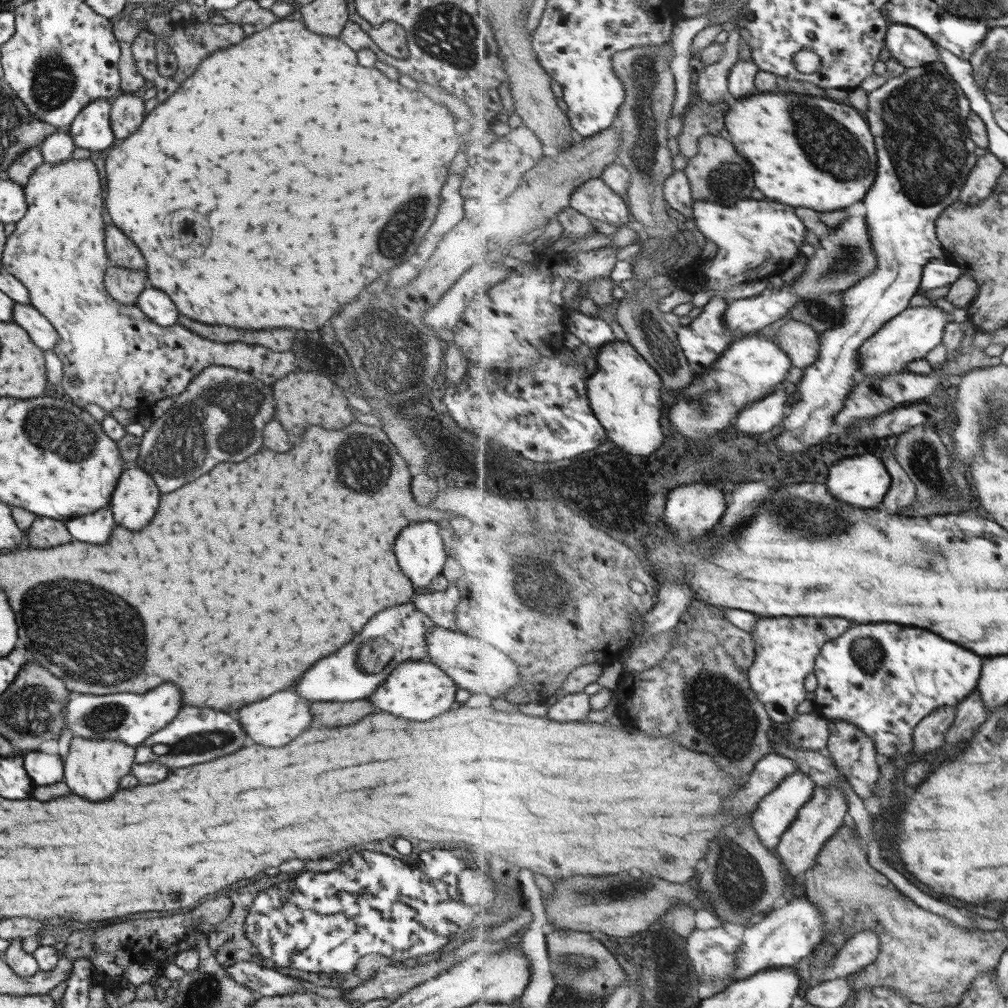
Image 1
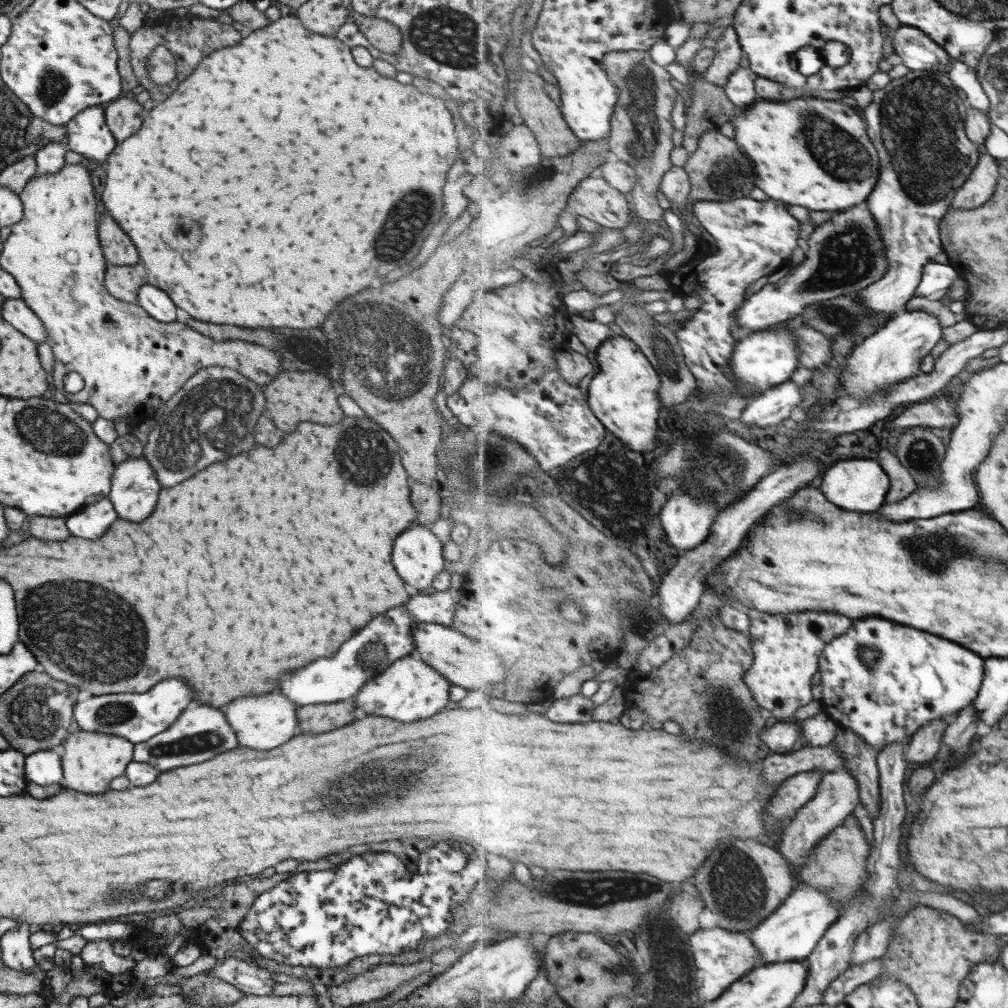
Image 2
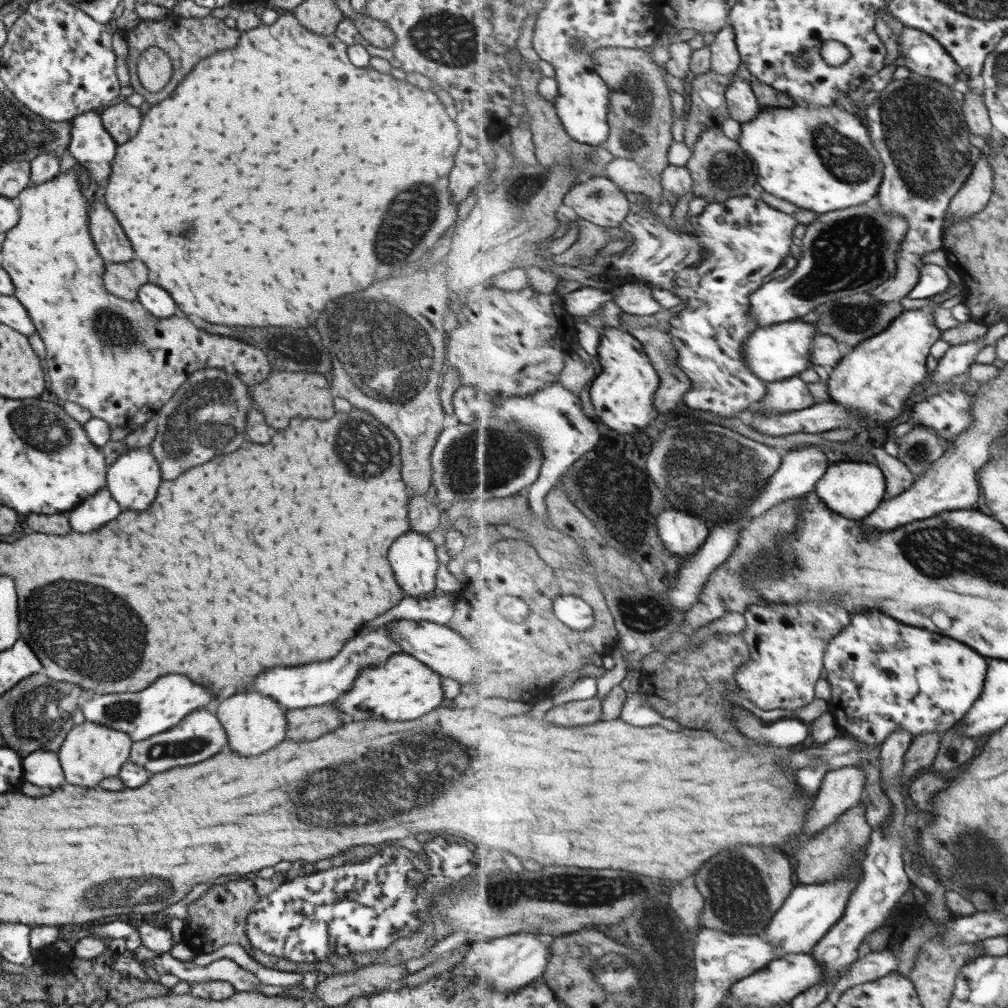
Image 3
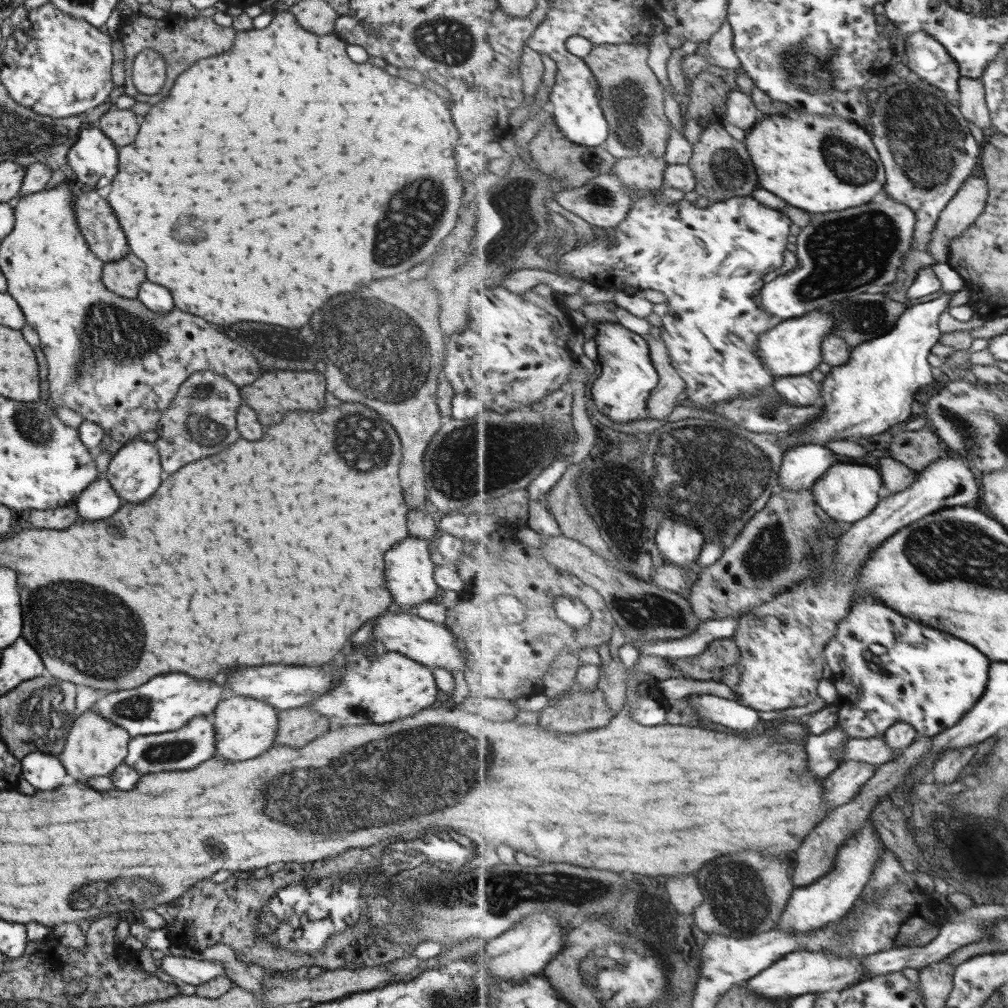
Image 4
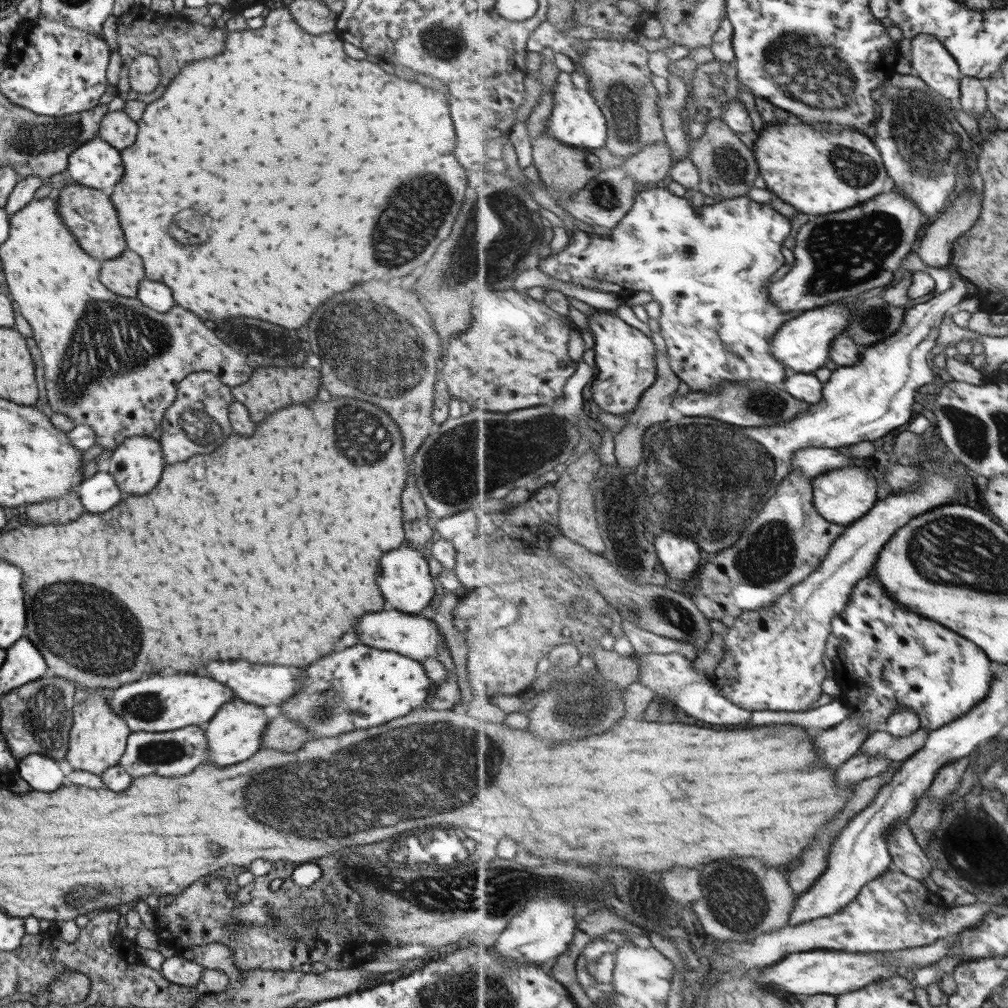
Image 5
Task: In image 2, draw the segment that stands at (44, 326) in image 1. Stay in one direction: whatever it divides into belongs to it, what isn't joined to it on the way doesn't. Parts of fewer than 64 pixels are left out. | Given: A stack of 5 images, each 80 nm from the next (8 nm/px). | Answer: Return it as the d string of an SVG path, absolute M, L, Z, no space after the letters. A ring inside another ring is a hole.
M5 298L1 318L36 344L38 342L46 342L46 330L42 326L42 322L21 298Z

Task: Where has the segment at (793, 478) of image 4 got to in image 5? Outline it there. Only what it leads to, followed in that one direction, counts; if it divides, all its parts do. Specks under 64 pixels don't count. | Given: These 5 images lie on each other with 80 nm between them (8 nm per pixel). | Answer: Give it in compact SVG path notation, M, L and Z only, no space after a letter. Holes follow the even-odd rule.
M806 448L801 450L793 462L793 472L802 471L813 480L835 468L854 466L854 460L836 448Z

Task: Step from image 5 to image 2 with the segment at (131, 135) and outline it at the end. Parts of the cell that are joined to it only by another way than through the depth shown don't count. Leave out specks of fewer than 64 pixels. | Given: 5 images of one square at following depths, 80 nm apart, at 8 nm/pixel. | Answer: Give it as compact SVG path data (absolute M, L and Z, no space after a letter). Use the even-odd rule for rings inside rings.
M123 95L105 107L106 124L117 142L122 142L134 134L144 116L144 108L133 96Z

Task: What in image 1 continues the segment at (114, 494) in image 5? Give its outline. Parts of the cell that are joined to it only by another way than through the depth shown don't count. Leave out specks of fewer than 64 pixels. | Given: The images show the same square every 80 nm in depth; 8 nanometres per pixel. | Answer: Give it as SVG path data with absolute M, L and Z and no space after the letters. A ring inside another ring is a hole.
M106 505L82 518L73 518L64 523L74 540L90 544L104 544L110 538L110 532L116 524L112 514L110 505Z

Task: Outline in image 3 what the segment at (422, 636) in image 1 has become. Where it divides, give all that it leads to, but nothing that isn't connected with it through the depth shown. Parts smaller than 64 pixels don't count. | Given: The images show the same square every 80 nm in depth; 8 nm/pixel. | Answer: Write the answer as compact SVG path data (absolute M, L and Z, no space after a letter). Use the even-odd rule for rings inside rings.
M392 622L378 627L378 630L372 630L372 632L366 632L362 636L352 638L352 642L348 642L342 648L342 652L332 660L320 660L314 664L292 666L292 668L280 668L280 666L270 668L254 680L254 690L264 694L264 697L272 697L274 701L286 709L304 709L310 706L333 703L344 692L348 692L352 688L362 667L381 665L391 654L403 652L401 646L394 642L390 628L392 628Z

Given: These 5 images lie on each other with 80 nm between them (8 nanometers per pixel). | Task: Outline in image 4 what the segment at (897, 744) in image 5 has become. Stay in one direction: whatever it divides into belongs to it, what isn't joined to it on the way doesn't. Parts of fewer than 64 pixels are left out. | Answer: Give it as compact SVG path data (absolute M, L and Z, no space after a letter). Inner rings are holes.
M878 735L874 738L851 738L843 749L846 751L845 762L856 759L878 766L895 760L897 752L890 746L887 735Z

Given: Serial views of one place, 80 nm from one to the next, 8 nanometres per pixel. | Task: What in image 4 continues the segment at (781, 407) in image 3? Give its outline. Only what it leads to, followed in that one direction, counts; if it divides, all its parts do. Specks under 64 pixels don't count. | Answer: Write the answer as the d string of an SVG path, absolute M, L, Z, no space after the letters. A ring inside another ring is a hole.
M810 375L778 378L774 387L790 404L810 406L819 404L823 398L822 383L812 380Z

